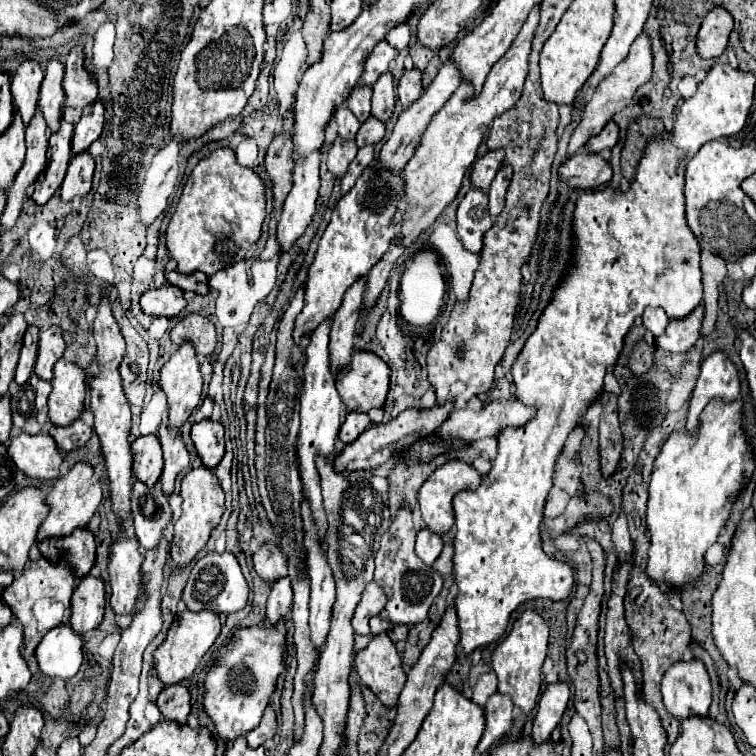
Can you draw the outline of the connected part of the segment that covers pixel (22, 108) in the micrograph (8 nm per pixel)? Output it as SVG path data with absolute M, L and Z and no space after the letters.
M36 60L22 62L12 78L12 96L14 96L14 106L20 112L24 124L28 126L36 108L38 108L38 88L42 84L42 68Z

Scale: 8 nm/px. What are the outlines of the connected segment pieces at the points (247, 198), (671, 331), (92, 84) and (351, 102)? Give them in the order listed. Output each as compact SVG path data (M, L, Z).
M230 148L214 150L192 170L166 230L166 246L178 262L178 272L190 274L202 270L212 276L244 260L248 248L260 238L264 216L266 200L260 176L252 168L242 168Z
M704 304L694 308L686 318L670 320L666 332L656 340L658 346L664 348L666 352L690 350L702 338L702 334L700 334L702 320L704 320Z
M80 46L72 48L66 58L66 70L64 70L64 82L62 82L66 104L80 110L98 100L96 80L84 70L82 62L84 62L82 48Z
M358 82L348 96L346 104L358 116L360 122L364 122L370 116L370 96L372 96L372 88L362 82Z

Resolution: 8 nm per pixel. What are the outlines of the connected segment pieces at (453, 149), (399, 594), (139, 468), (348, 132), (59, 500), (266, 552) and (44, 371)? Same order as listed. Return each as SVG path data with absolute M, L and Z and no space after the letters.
M540 4L532 8L526 24L522 26L518 38L508 48L508 52L492 66L482 92L476 94L470 80L464 80L458 86L458 90L450 96L450 100L444 104L444 108L432 118L430 126L426 128L422 142L416 148L412 160L404 166L406 188L404 188L402 204L398 206L398 214L394 218L394 222L402 220L402 232L400 232L400 236L392 238L388 252L380 258L378 264L374 264L374 268L368 274L368 284L366 284L366 292L364 292L364 296L366 296L364 308L366 310L370 310L374 300L380 296L380 292L388 280L388 274L390 274L392 266L396 264L396 260L402 256L402 252L406 248L410 248L414 244L414 240L426 228L430 228L436 222L436 218L444 212L444 208L456 198L462 178L464 178L466 170L474 164L478 146L482 144L494 118L504 114L506 110L514 108L514 104L518 102L518 96L522 94L522 88L524 88L524 80L528 76L528 58L530 58L532 40L534 40L538 22L540 22Z
M402 506L388 526L388 530L380 538L380 550L376 554L376 572L374 582L384 590L388 602L386 602L386 614L388 620L394 624L414 626L422 622L428 616L428 610L434 602L434 598L442 590L442 576L432 568L426 566L422 560L418 560L414 552L414 540L416 540L416 528L412 510Z
M154 434L138 436L132 442L132 454L134 454L134 478L152 488L162 474L160 440Z
M342 106L342 108L336 110L334 118L336 118L336 122L338 122L338 134L340 134L342 138L354 140L356 132L358 132L358 128L360 128L360 122L356 120L356 116L354 116L346 106Z
M88 462L76 464L66 476L58 478L54 488L46 496L46 506L48 506L48 518L42 522L42 528L38 532L36 542L48 540L48 538L62 538L70 536L78 528L86 528L88 522L92 520L94 512L98 510L102 502L102 488L92 480L92 466Z
M264 542L252 556L256 572L266 580L276 580L288 574L288 562L276 542Z
M50 326L48 330L40 332L40 342L38 342L38 360L36 360L36 374L50 382L52 380L52 368L54 364L62 358L66 350L66 342L62 338L62 328L60 326Z

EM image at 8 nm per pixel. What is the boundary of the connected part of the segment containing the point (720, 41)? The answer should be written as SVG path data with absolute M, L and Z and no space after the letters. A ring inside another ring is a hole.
M722 6L712 8L706 14L706 18L704 18L702 26L700 26L698 38L696 38L698 54L702 58L718 58L718 56L722 56L726 46L728 46L732 28L734 28L732 14Z

